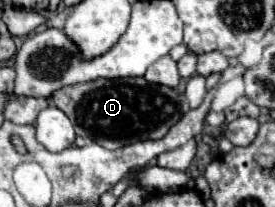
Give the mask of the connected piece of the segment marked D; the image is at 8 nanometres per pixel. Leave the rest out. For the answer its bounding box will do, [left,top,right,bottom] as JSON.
[51,77,181,149]

